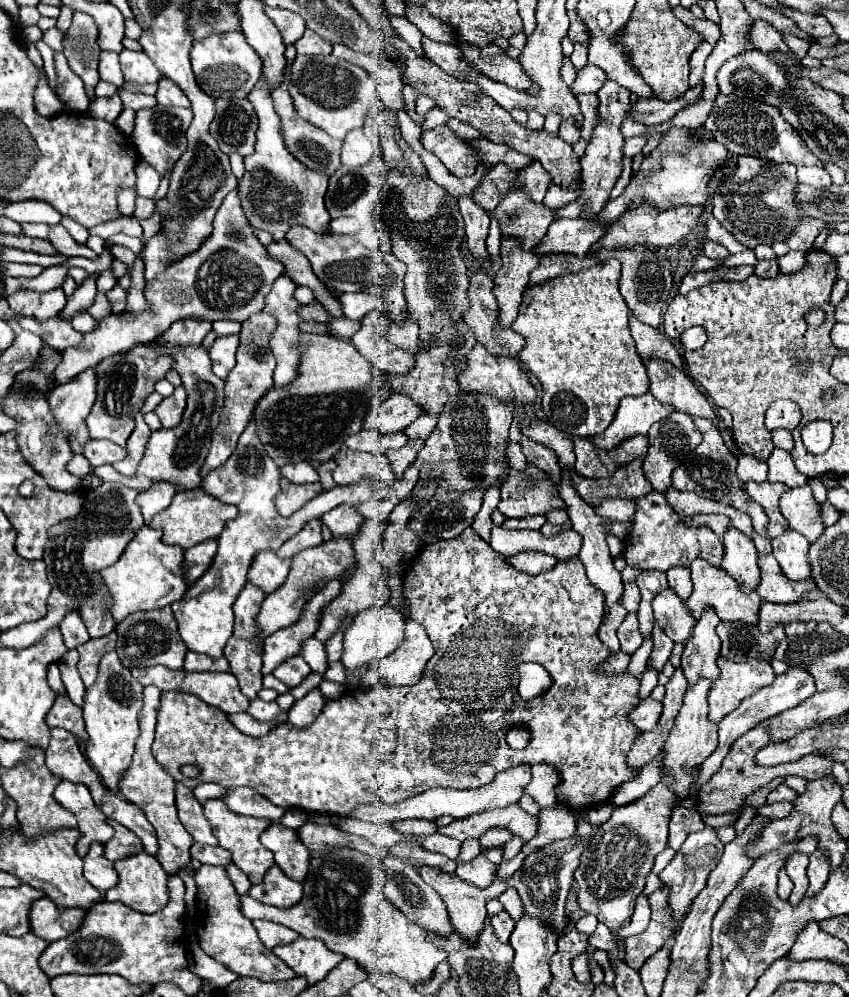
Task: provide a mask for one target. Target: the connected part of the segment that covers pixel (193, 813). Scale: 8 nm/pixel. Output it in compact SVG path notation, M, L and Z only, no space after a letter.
M183 783L175 785L175 803L177 803L177 811L179 811L179 819L183 823L183 827L187 829L187 833L203 843L203 845L217 845L217 839L211 833L209 821L203 815L203 807L201 803L195 799L193 791L189 787L185 787Z

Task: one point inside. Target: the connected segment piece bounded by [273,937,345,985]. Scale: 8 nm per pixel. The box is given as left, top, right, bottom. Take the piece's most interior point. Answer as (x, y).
(309, 958)

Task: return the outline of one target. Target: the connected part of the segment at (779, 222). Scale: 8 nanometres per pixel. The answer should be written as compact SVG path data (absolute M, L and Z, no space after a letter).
M739 157L733 175L729 175L717 187L717 195L713 197L713 215L739 243L743 243L749 249L755 249L761 243L773 245L775 241L787 241L787 235L793 233L793 225L799 223L799 219L805 219L803 211L795 207L795 187L797 187L795 165L791 163L779 165L759 157Z

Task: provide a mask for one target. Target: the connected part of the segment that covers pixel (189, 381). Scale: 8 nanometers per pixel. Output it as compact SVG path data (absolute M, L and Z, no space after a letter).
M203 345L199 347L175 347L173 349L173 365L181 375L183 387L187 391L187 409L183 413L183 423L175 429L161 429L155 431L147 443L145 455L137 467L137 473L133 477L121 475L115 471L113 465L101 465L93 473L101 477L103 481L119 481L125 487L131 487L135 491L147 491L157 481L169 481L175 487L183 489L195 489L201 485L201 467L205 463L205 457L211 447L211 435L215 425L219 423L219 415L223 409L223 381L211 371L209 353Z

